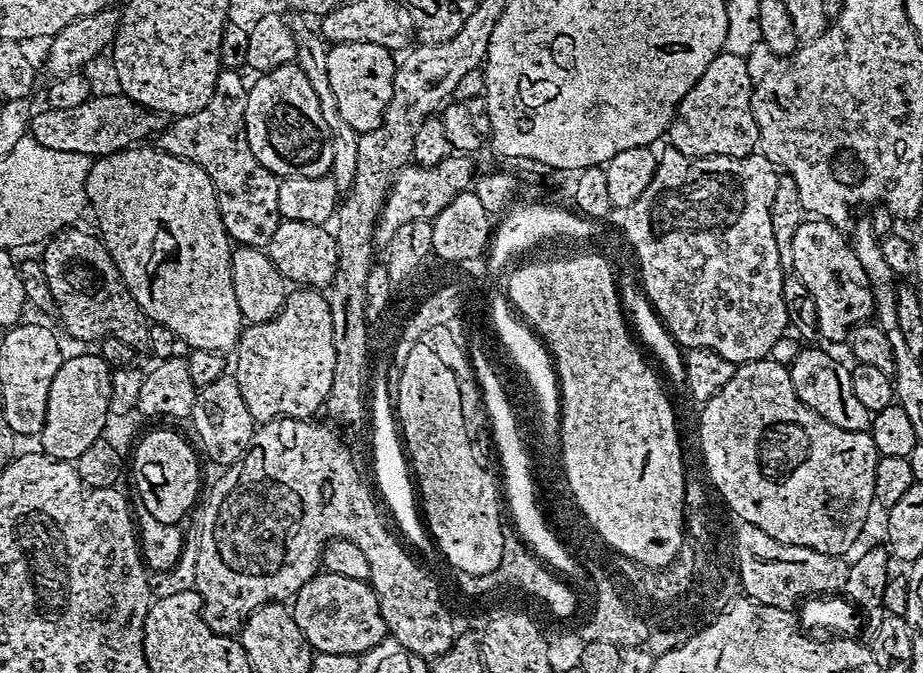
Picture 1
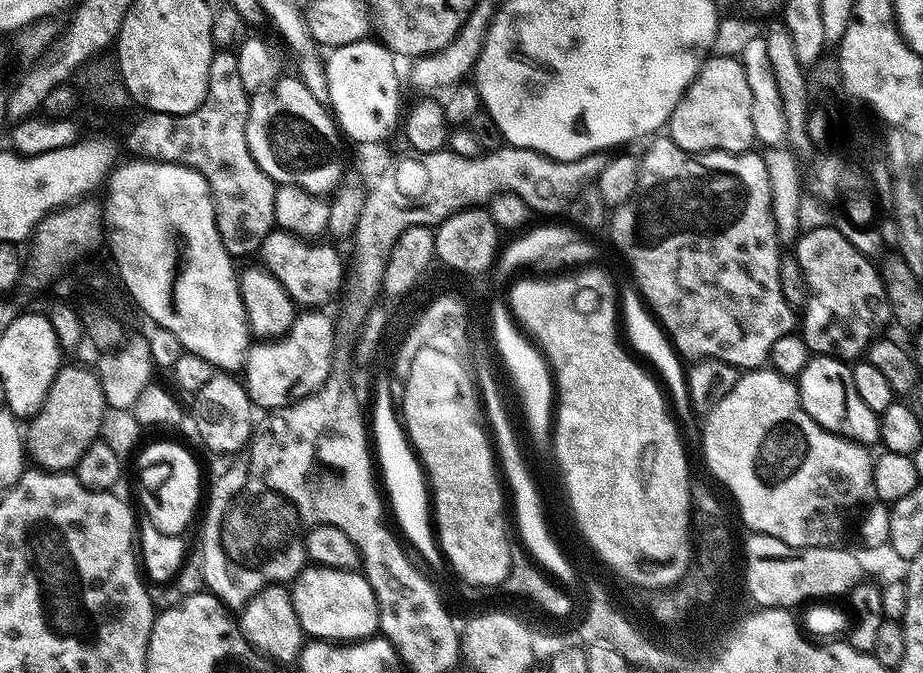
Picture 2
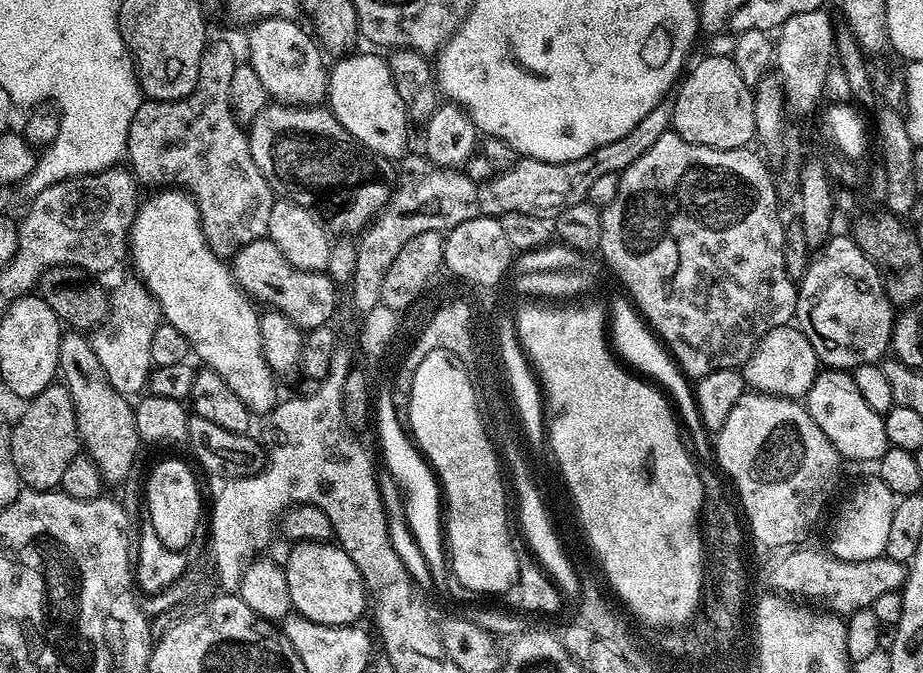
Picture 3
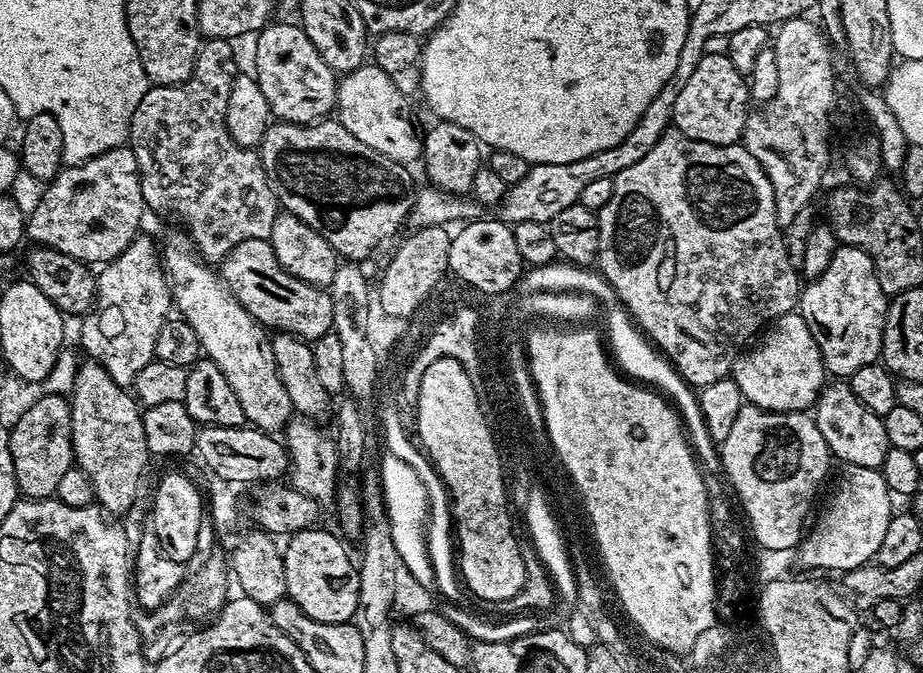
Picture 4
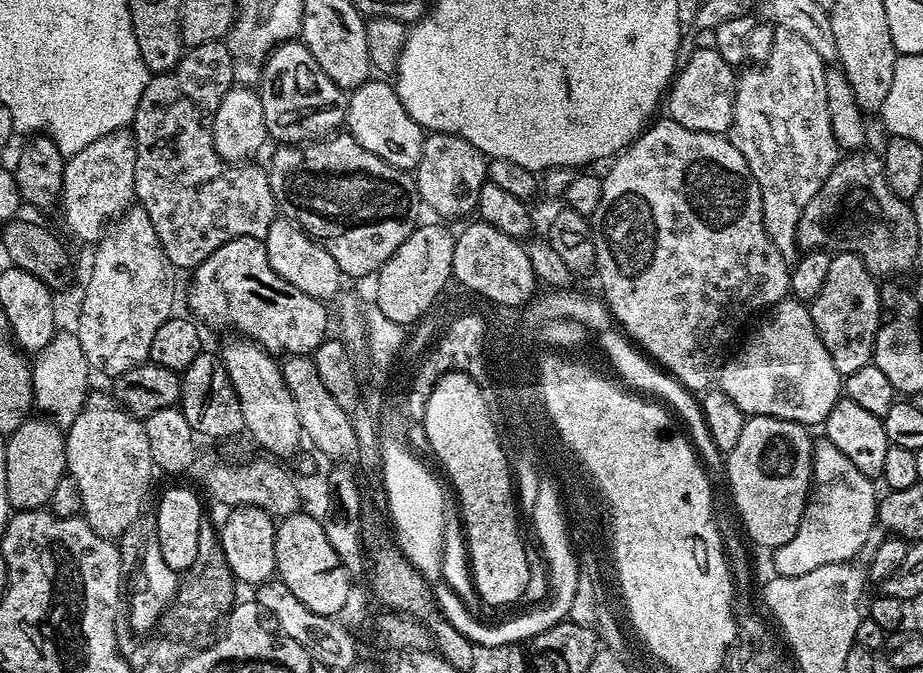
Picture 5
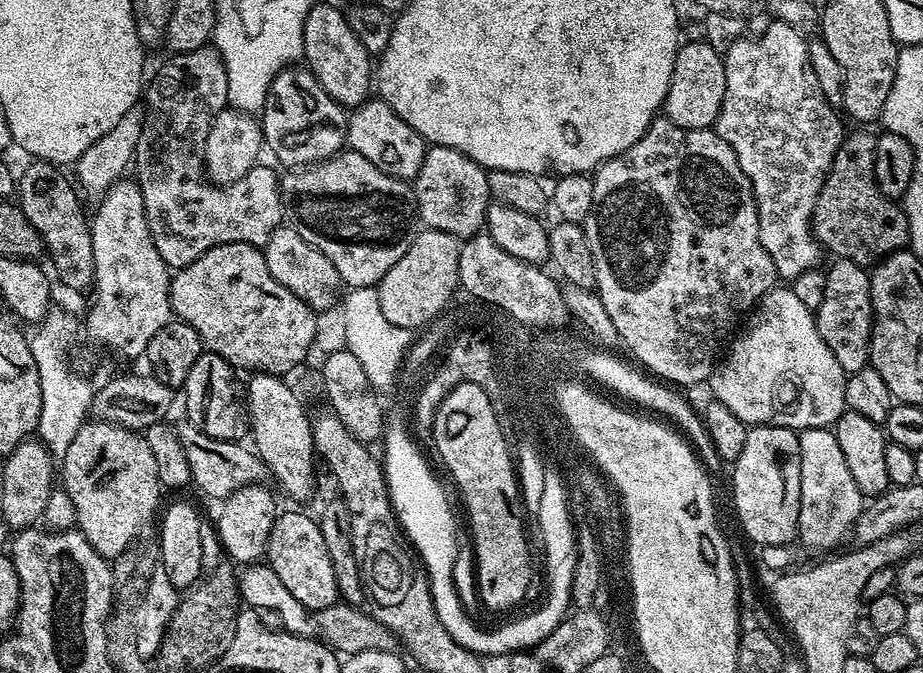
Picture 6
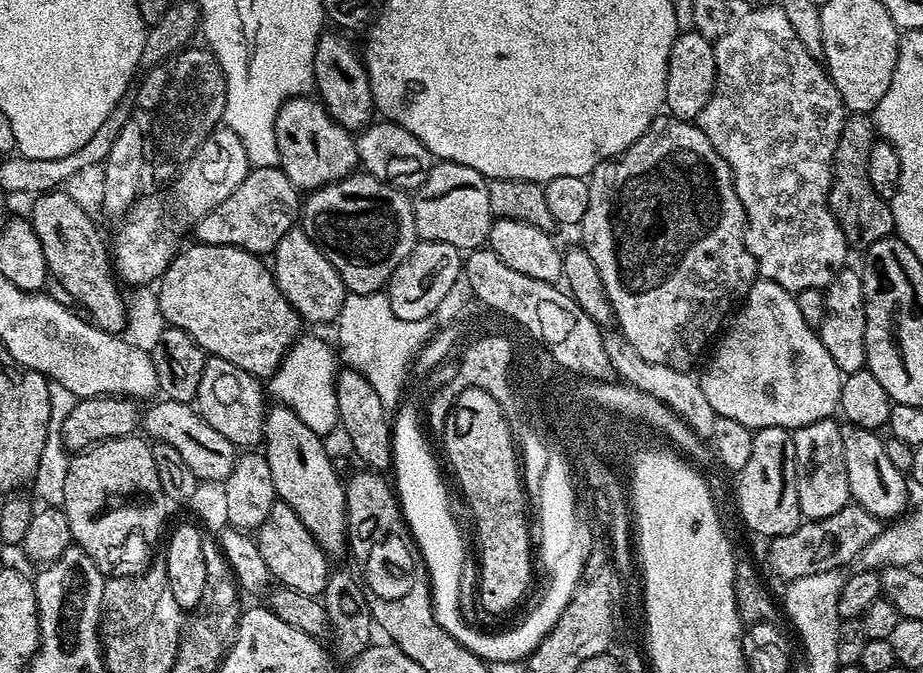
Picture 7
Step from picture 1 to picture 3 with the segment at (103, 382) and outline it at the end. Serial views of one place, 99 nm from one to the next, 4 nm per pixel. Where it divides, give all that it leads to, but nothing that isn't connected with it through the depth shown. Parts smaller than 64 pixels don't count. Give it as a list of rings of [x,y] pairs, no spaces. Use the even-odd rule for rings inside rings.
[[[53,382],[46,386],[46,390],[42,390],[42,394],[27,401],[23,407],[24,413],[17,420],[15,417],[12,424],[10,454],[14,458],[14,470],[18,470],[18,478],[24,488],[37,488],[43,492],[59,489],[67,464],[82,451],[80,427],[76,421],[76,407],[70,390],[62,382]]]

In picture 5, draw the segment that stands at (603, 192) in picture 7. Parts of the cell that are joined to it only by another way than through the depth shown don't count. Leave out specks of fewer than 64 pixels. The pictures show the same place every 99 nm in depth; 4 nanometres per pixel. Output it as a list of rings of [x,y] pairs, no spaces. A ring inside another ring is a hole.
[[[671,118],[657,119],[649,123],[644,131],[611,161],[612,169],[603,173],[602,199],[598,210],[590,217],[594,250],[596,251],[595,271],[600,272],[600,284],[604,287],[603,303],[611,313],[611,319],[622,329],[622,332],[640,350],[647,354],[661,369],[689,390],[708,390],[717,379],[720,365],[725,359],[724,347],[740,332],[740,327],[755,312],[771,310],[789,295],[788,273],[789,261],[770,242],[762,214],[762,194],[758,182],[752,177],[746,158],[733,145],[727,135],[714,132],[695,132],[678,126]]]

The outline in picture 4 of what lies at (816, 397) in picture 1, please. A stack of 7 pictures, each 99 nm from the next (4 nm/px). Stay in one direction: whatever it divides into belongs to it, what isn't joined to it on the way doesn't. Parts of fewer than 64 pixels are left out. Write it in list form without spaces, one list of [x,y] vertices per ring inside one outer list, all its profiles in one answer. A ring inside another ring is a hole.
[[[846,382],[825,383],[814,405],[814,419],[818,430],[822,430],[822,438],[826,438],[829,453],[835,459],[837,456],[844,464],[880,469],[890,447],[886,426],[881,417],[866,410],[866,406],[854,398],[850,385]]]

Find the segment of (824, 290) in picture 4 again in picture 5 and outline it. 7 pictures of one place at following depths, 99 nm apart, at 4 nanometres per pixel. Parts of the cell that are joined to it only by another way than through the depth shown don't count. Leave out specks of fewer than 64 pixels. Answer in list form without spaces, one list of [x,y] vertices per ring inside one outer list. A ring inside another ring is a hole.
[[[837,252],[832,256],[822,294],[810,301],[810,311],[816,332],[841,377],[854,374],[854,370],[862,370],[862,366],[873,363],[882,309],[877,281],[866,270],[862,258],[853,252]]]

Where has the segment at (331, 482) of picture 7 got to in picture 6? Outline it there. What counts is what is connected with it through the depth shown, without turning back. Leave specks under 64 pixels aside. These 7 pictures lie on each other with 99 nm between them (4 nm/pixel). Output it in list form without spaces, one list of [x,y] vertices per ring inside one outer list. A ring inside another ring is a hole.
[[[262,372],[256,375],[253,375],[252,381],[247,381],[246,384],[246,399],[248,402],[248,419],[250,421],[250,440],[254,445],[254,451],[257,456],[259,456],[260,461],[262,461],[269,470],[271,479],[274,481],[277,480],[278,483],[281,484],[282,487],[285,488],[286,491],[289,492],[290,495],[293,496],[296,500],[304,500],[308,495],[312,492],[312,487],[316,484],[316,464],[318,468],[318,457],[316,455],[316,447],[312,444],[312,420],[310,419],[310,415],[308,416],[308,412],[304,409],[304,404],[302,401],[296,397],[296,392],[291,388],[290,385],[287,384],[287,379],[272,376],[269,372]]]

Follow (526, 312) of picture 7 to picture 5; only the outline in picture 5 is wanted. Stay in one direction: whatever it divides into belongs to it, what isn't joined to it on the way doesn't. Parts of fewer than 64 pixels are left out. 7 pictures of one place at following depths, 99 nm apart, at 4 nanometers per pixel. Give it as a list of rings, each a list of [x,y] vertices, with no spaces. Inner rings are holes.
[[[475,222],[456,236],[452,274],[456,282],[469,288],[472,294],[487,293],[496,300],[515,303],[524,299],[532,289],[532,273],[527,247],[521,241],[502,234],[494,226]]]

